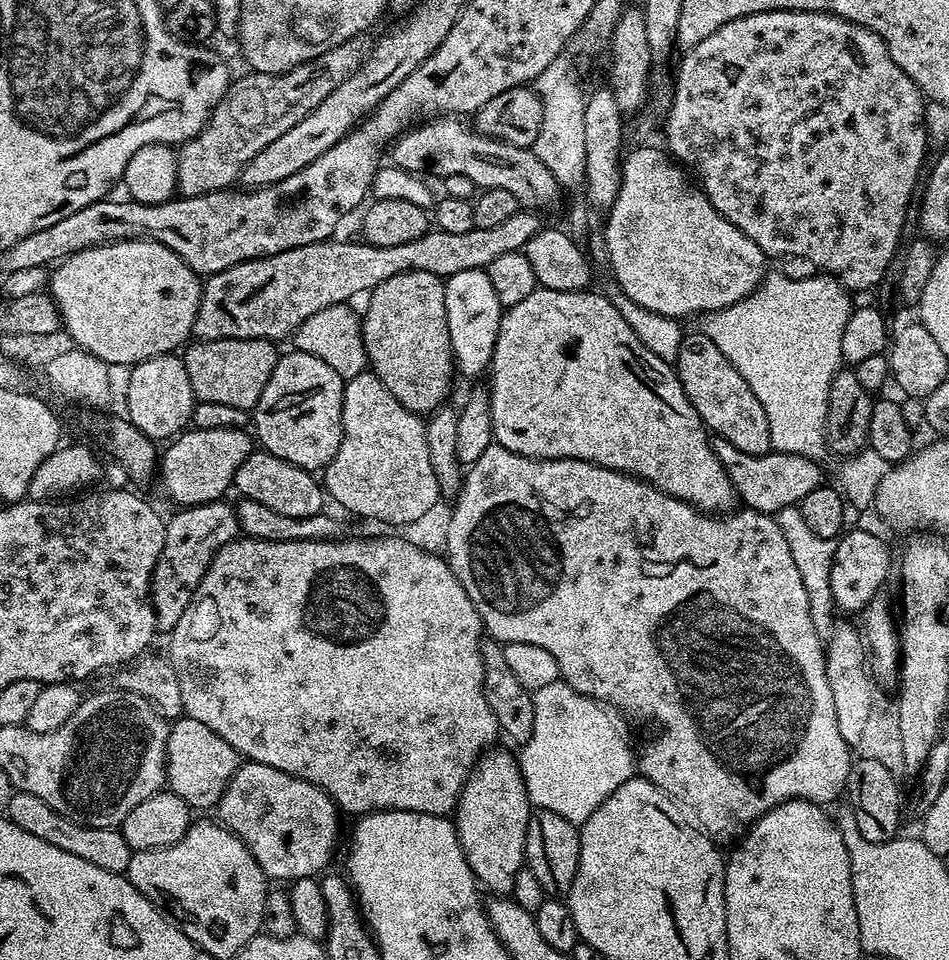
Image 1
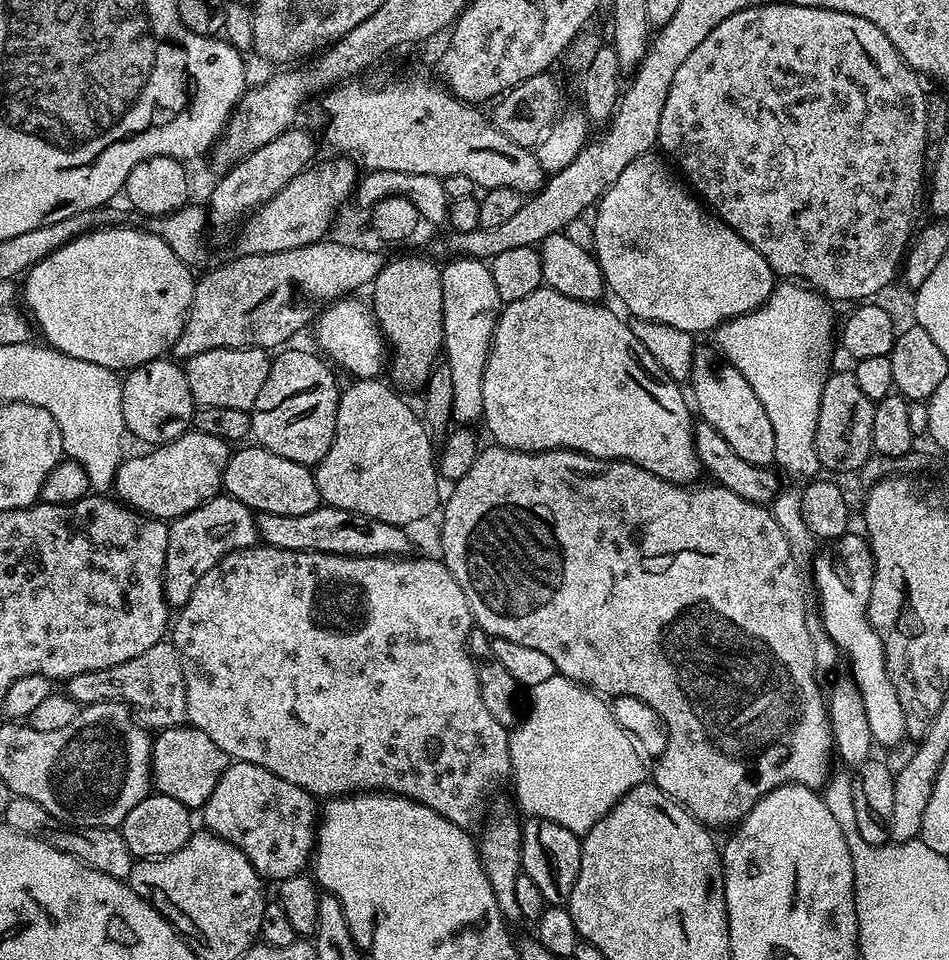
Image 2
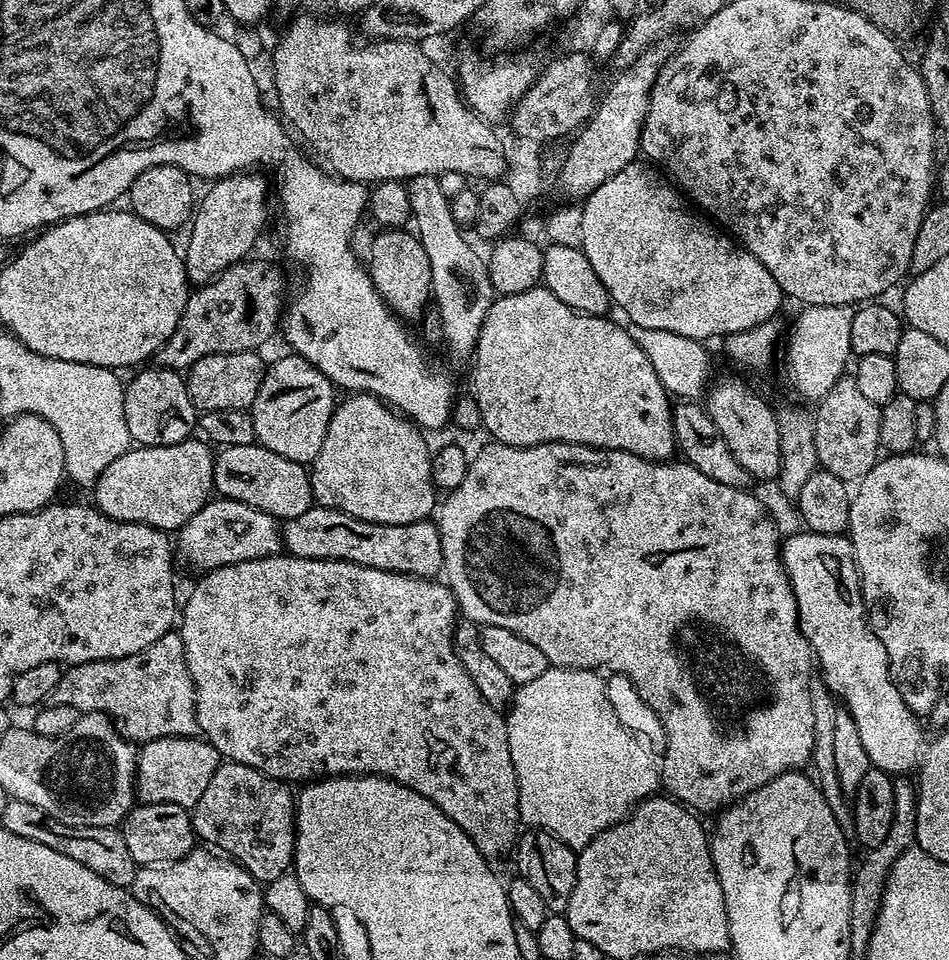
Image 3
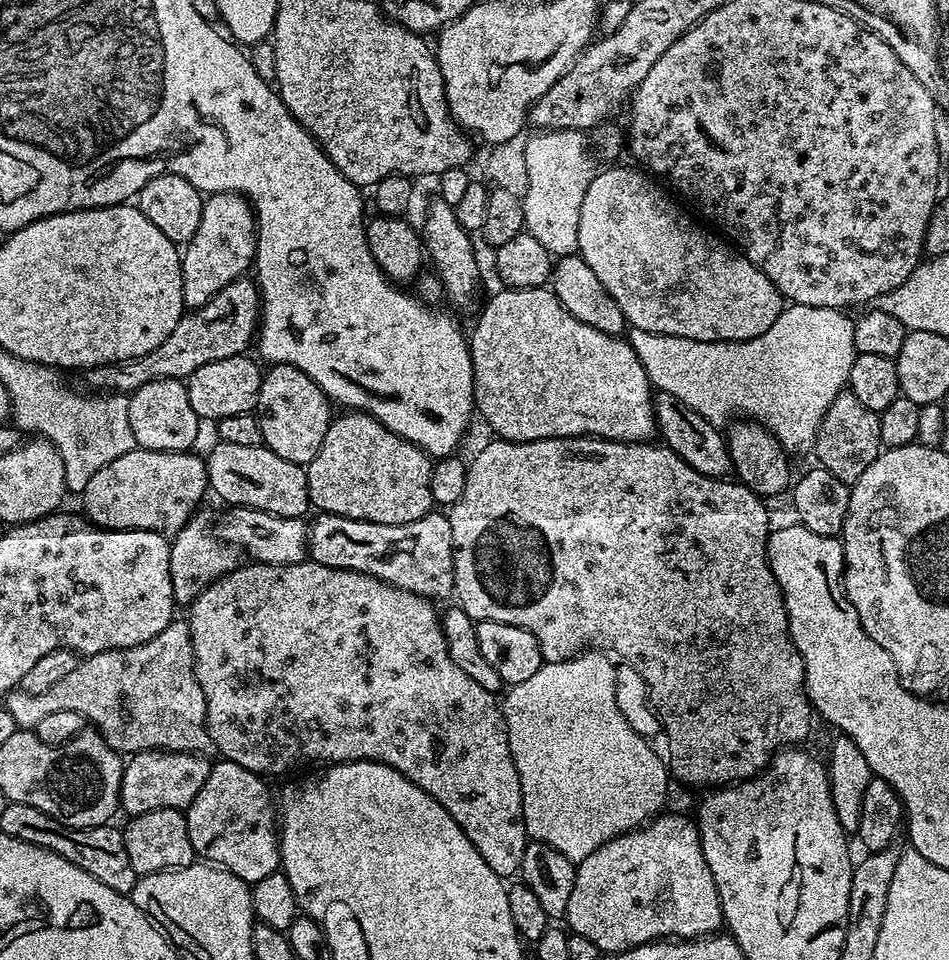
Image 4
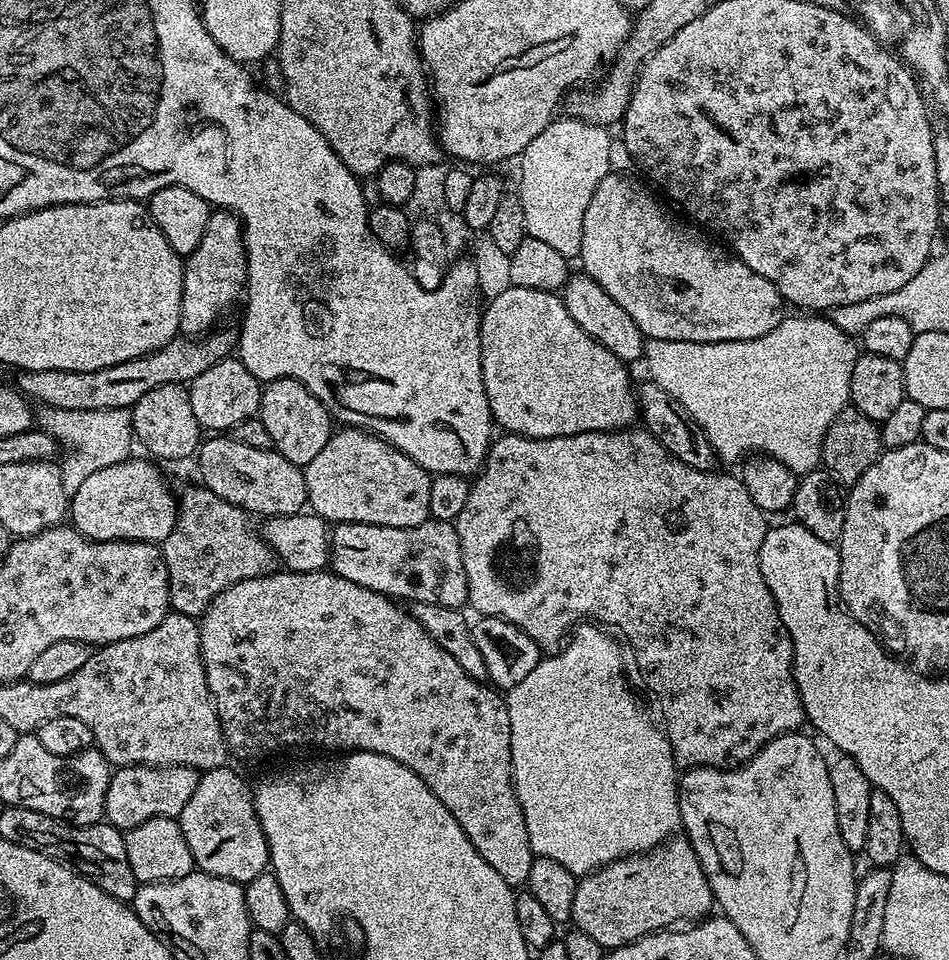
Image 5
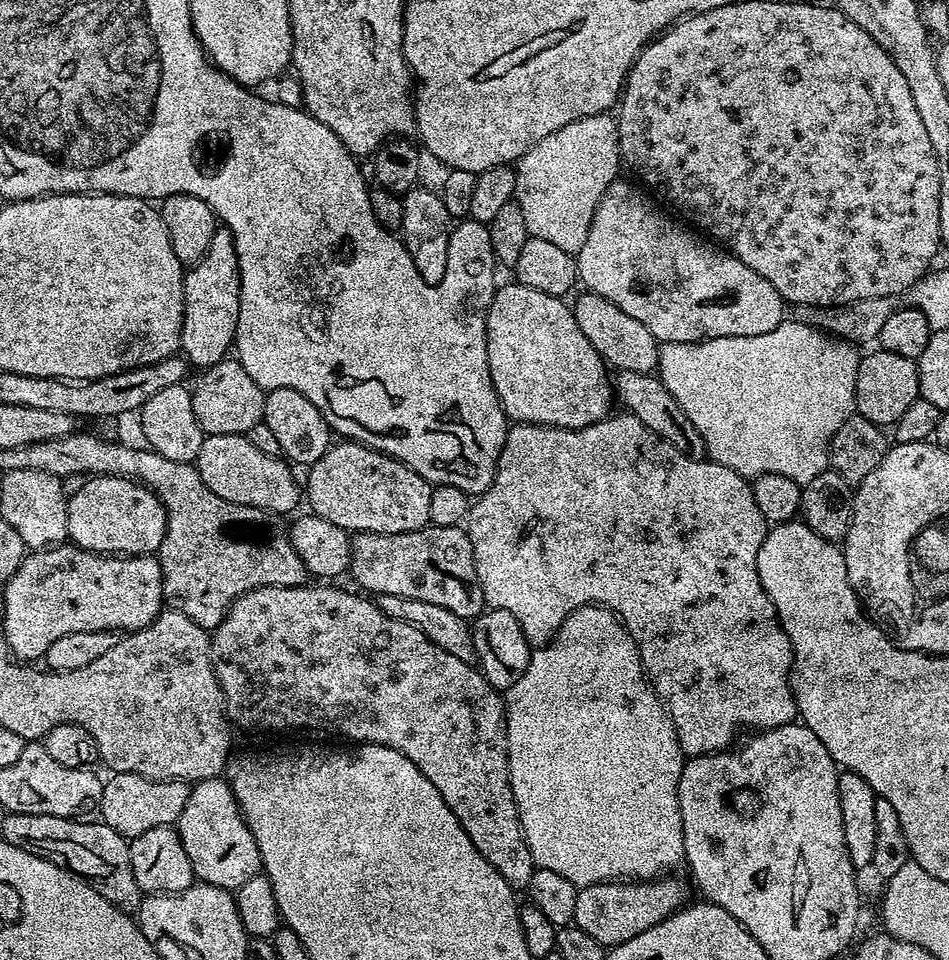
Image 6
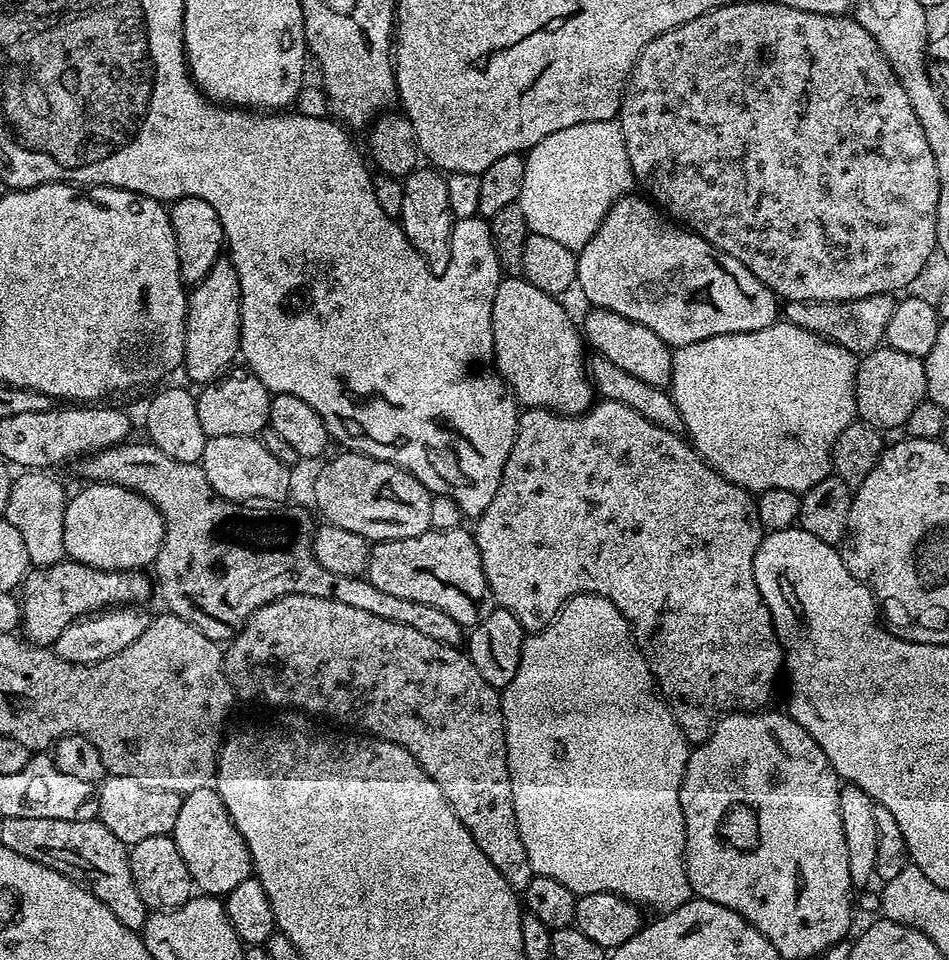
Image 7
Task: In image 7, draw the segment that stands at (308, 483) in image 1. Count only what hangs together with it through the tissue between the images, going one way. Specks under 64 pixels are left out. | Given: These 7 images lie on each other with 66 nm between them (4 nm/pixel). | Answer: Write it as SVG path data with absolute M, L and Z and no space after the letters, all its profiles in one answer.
M209 436L202 450L199 466L206 474L206 482L222 498L237 502L280 500L288 492L289 465L278 462L255 436Z

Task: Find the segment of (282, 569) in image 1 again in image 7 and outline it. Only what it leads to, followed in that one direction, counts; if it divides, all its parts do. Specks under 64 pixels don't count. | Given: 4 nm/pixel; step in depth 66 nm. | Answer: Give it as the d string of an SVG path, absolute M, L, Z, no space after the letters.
M290 594L262 606L251 618L244 623L244 628L223 649L224 673L230 682L233 693L252 704L269 704L272 708L284 708L280 710L295 710L309 717L329 716L340 724L349 724L349 729L359 730L361 733L374 736L377 740L394 742L402 746L402 750L409 752L422 766L422 770L442 790L446 802L458 814L462 826L470 830L470 838L478 842L478 850L490 858L494 870L506 878L511 888L523 890L533 878L530 858L526 858L526 846L522 846L522 838L518 834L518 822L514 814L514 802L512 801L512 787L510 786L510 774L508 773L508 751L506 750L506 734L504 733L504 715L500 705L501 693L482 674L474 662L470 662L467 651L459 647L451 648L445 644L434 642L434 638L426 638L426 634L418 634L418 630L411 626L401 626L399 622L386 622L386 618L378 618L375 614L366 614L366 610L357 610L354 606L346 606L342 602L334 602L330 598L314 598L310 594Z

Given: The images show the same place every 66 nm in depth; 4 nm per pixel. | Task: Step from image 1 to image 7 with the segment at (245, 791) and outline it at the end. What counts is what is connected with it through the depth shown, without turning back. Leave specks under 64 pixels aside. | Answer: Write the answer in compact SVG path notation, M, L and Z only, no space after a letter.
M215 787L194 790L184 797L171 837L178 846L178 854L182 854L182 862L186 862L186 870L190 870L197 893L223 898L230 890L234 890L234 886L238 886L238 882L246 882L246 878L253 875L250 850L242 834L238 834L232 825Z

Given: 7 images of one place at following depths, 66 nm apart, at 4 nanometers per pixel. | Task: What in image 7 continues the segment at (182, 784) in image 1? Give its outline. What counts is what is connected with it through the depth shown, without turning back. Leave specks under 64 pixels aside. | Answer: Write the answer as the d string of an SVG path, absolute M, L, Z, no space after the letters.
M105 775L98 784L98 800L100 796L100 812L98 819L104 823L106 830L114 834L126 845L142 842L142 838L155 836L171 836L174 822L178 822L178 810L182 810L183 796L170 790L154 790L142 786L138 778Z

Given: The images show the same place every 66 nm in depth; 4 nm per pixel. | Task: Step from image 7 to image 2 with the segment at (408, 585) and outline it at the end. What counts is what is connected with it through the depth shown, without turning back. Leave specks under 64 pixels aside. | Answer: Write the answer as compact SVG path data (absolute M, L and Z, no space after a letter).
M321 506L310 510L310 514L270 514L261 512L256 516L256 531L259 539L267 547L299 552L325 552L339 556L404 556L412 548L403 527L390 522L378 522L378 518L366 518L357 512L347 512L341 508Z

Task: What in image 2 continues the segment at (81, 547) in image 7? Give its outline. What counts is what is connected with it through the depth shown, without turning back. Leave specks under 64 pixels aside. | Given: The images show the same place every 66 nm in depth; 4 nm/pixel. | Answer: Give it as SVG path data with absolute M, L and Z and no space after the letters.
M195 430L186 431L177 440L148 450L145 456L129 455L121 460L116 471L115 499L153 520L177 520L218 495L229 455L230 446L222 438Z

